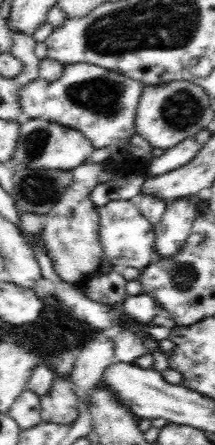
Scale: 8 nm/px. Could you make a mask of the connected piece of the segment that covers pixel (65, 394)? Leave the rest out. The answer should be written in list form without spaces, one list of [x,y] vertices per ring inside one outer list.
[[[57,377],[51,389],[40,396],[42,421],[49,423],[73,423],[77,419],[77,398],[67,379]]]

